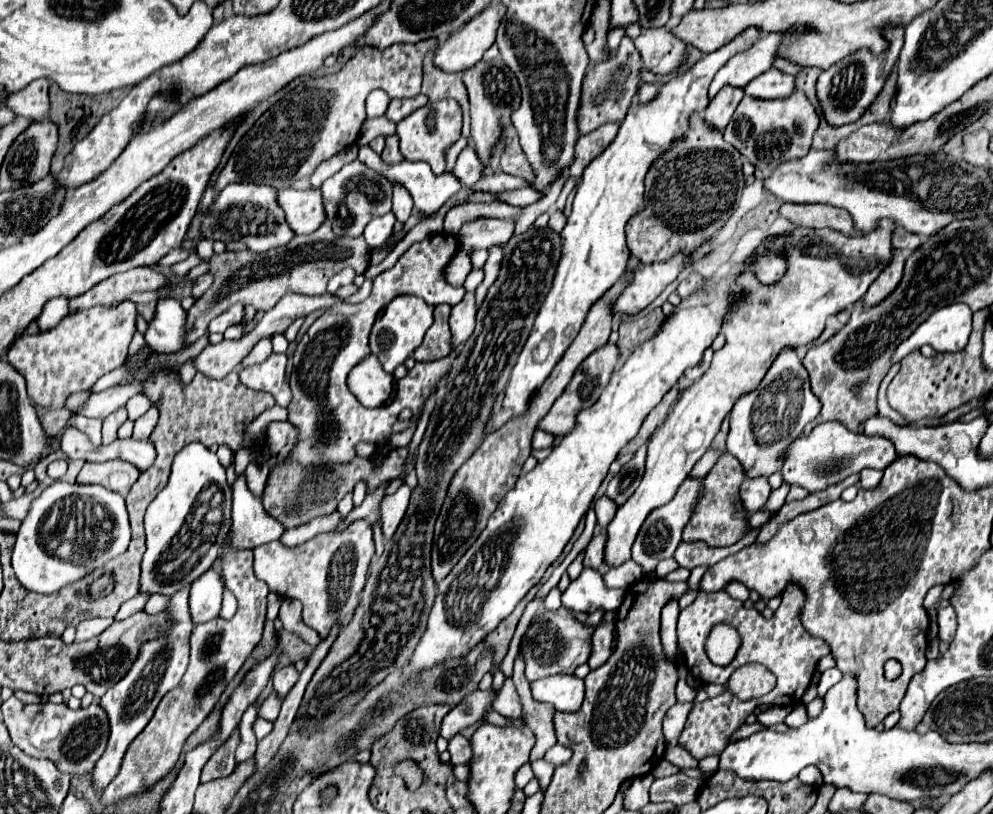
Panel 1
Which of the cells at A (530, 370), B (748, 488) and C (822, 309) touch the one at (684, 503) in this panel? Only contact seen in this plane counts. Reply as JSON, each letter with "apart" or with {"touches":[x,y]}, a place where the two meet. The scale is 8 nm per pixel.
{"A":"apart","B":"apart","C":{"touches":[651,511]}}

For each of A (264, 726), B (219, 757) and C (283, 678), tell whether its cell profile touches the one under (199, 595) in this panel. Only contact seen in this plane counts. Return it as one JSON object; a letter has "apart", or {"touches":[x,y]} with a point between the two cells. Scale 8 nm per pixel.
{"A":"apart","B":"apart","C":"apart"}

